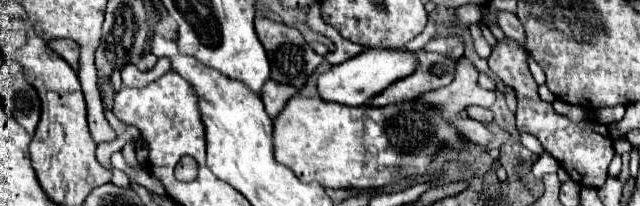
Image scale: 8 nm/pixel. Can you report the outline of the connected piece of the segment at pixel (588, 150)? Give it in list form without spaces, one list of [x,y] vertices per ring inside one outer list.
[[[512,40],[498,42],[498,46],[492,50],[492,54],[488,58],[488,66],[498,78],[504,80],[504,84],[508,84],[516,90],[516,96],[518,96],[516,126],[518,126],[518,130],[536,136],[542,142],[544,150],[558,160],[558,164],[570,174],[570,178],[576,184],[580,184],[580,186],[586,184],[588,188],[602,188],[606,184],[608,166],[614,156],[614,146],[612,146],[612,136],[608,132],[608,126],[600,124],[594,118],[586,118],[572,126],[570,118],[558,114],[552,108],[552,104],[544,102],[538,96],[538,84],[528,70],[526,54],[520,44],[514,44]]]

